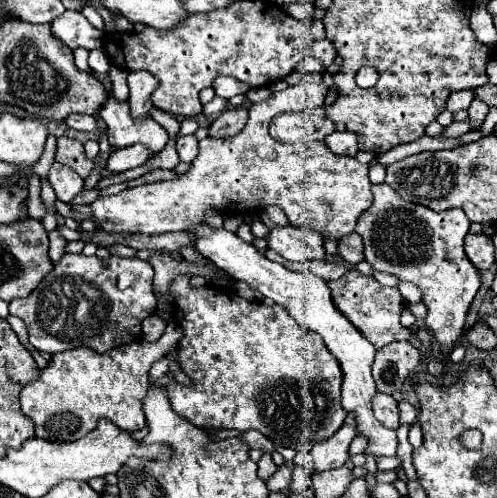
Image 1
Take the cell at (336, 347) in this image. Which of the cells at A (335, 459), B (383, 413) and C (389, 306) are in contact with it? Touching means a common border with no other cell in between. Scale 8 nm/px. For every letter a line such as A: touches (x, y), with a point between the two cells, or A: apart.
A: touches (352, 424)
B: touches (376, 417)
C: touches (353, 324)

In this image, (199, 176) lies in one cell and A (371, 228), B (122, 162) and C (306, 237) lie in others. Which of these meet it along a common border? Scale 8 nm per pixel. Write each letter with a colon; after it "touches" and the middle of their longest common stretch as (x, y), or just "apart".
A: touches (365, 210)
B: apart
C: touches (308, 227)

